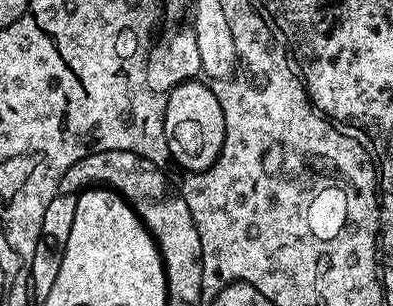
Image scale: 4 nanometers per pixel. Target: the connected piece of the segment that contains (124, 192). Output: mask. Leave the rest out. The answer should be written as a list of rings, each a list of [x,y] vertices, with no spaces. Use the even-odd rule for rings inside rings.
[[[108,150],[108,152],[106,153],[106,155],[97,156],[94,152],[88,152],[88,153],[84,154],[84,156],[82,156],[81,158],[74,158],[73,159],[73,163],[71,164],[71,168],[67,168],[67,172],[63,172],[63,176],[58,180],[58,182],[57,182],[57,189],[58,189],[58,191],[60,191],[60,193],[63,193],[63,194],[71,194],[71,193],[80,191],[82,188],[92,187],[94,184],[104,184],[106,187],[109,187],[109,188],[112,188],[112,189],[116,190],[117,193],[121,195],[121,197],[126,198],[127,201],[129,201],[129,205],[132,206],[133,211],[135,213],[137,213],[138,216],[140,216],[142,222],[145,223],[145,227],[147,227],[151,231],[151,233],[153,234],[153,238],[157,242],[157,247],[159,249],[161,249],[161,260],[165,264],[165,282],[173,282],[173,290],[201,290],[202,280],[205,277],[205,274],[204,274],[204,270],[205,270],[204,269],[204,259],[202,258],[202,254],[203,254],[203,230],[202,230],[202,227],[199,225],[199,222],[198,222],[198,226],[197,226],[196,220],[193,219],[193,210],[194,210],[194,207],[192,205],[190,205],[189,202],[183,201],[182,197],[178,196],[177,191],[173,189],[172,181],[166,181],[165,179],[163,179],[161,177],[161,173],[158,173],[158,170],[154,169],[154,166],[150,165],[150,162],[147,162],[147,161],[142,160],[141,157],[134,156],[132,152],[121,152],[120,150]],[[157,188],[159,188],[159,194],[163,194],[163,200],[155,200],[155,206],[153,206],[153,200],[149,200],[149,198],[159,198],[159,194],[157,194]],[[141,200],[147,200],[147,206],[149,206],[149,219],[147,219],[147,208],[145,208],[145,204],[143,204],[143,202],[141,202]],[[136,202],[141,202],[141,204],[139,204],[139,206],[134,206],[134,204],[136,204]],[[173,212],[175,212],[175,214],[177,214],[177,212],[179,212],[179,218],[175,218],[175,220],[179,220],[179,228],[177,228],[177,234],[175,234],[175,238],[173,238],[173,240],[175,240],[175,244],[177,244],[177,248],[175,248],[175,246],[171,246],[171,244],[173,244],[173,242],[171,242],[171,236],[173,236],[173,230],[171,230],[171,232],[169,232],[169,230],[167,230],[167,232],[161,232],[161,230],[165,230],[165,228],[169,228],[169,224],[167,224],[167,222],[169,222],[169,218],[173,218]]]

